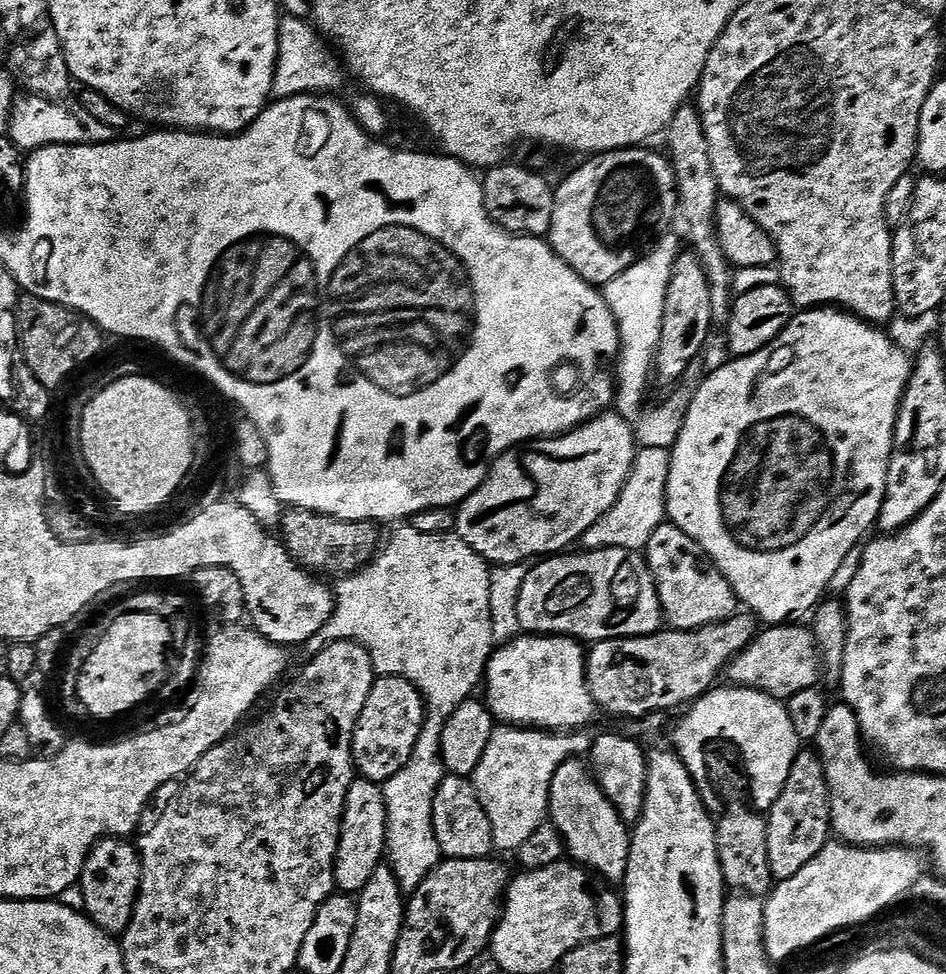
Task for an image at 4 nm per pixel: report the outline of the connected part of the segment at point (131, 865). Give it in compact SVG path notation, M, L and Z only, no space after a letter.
M112 836L109 840L100 840L88 852L84 860L84 869L78 876L78 888L84 895L83 911L90 917L92 923L97 924L103 932L109 934L122 934L128 929L132 921L132 911L136 909L136 897L140 895L140 853L137 845L128 840L119 840Z

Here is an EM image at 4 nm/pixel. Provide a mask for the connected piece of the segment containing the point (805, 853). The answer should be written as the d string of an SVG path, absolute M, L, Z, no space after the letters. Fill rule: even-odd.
M812 750L801 751L790 770L790 778L774 806L766 813L768 821L768 861L777 881L789 880L810 863L830 842L832 805L828 782L824 778L824 762Z

